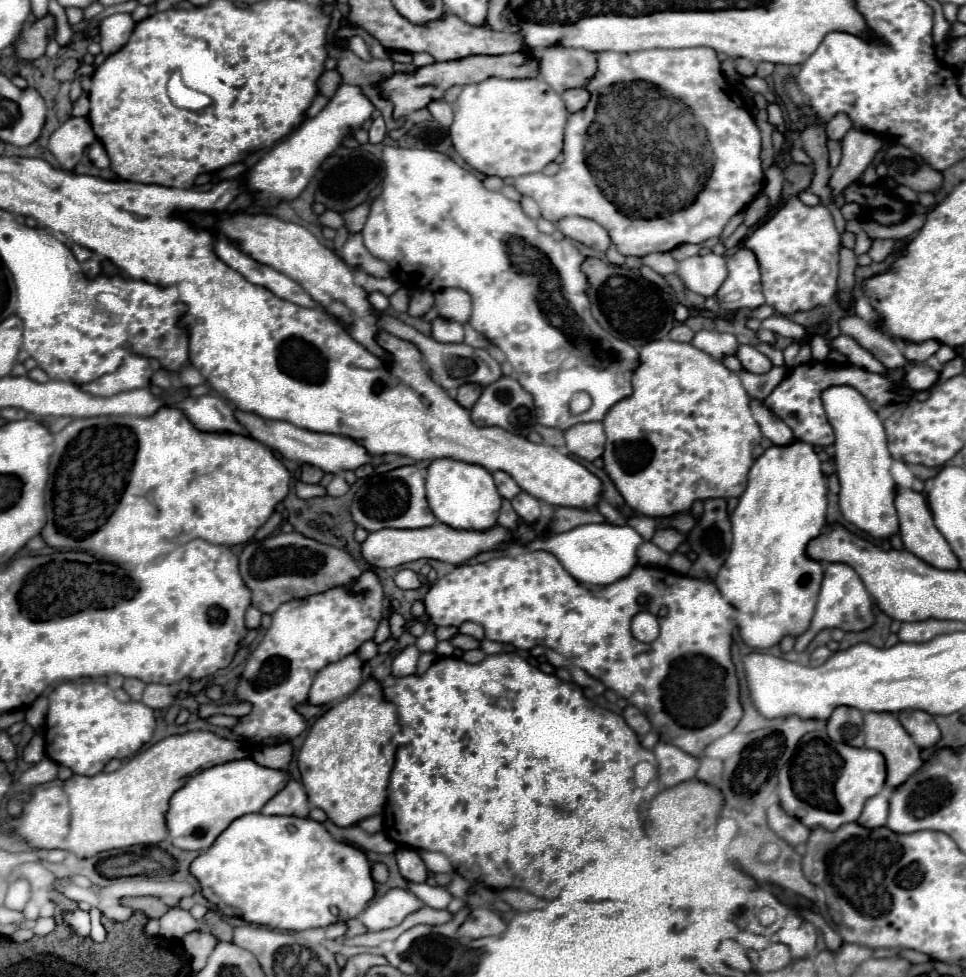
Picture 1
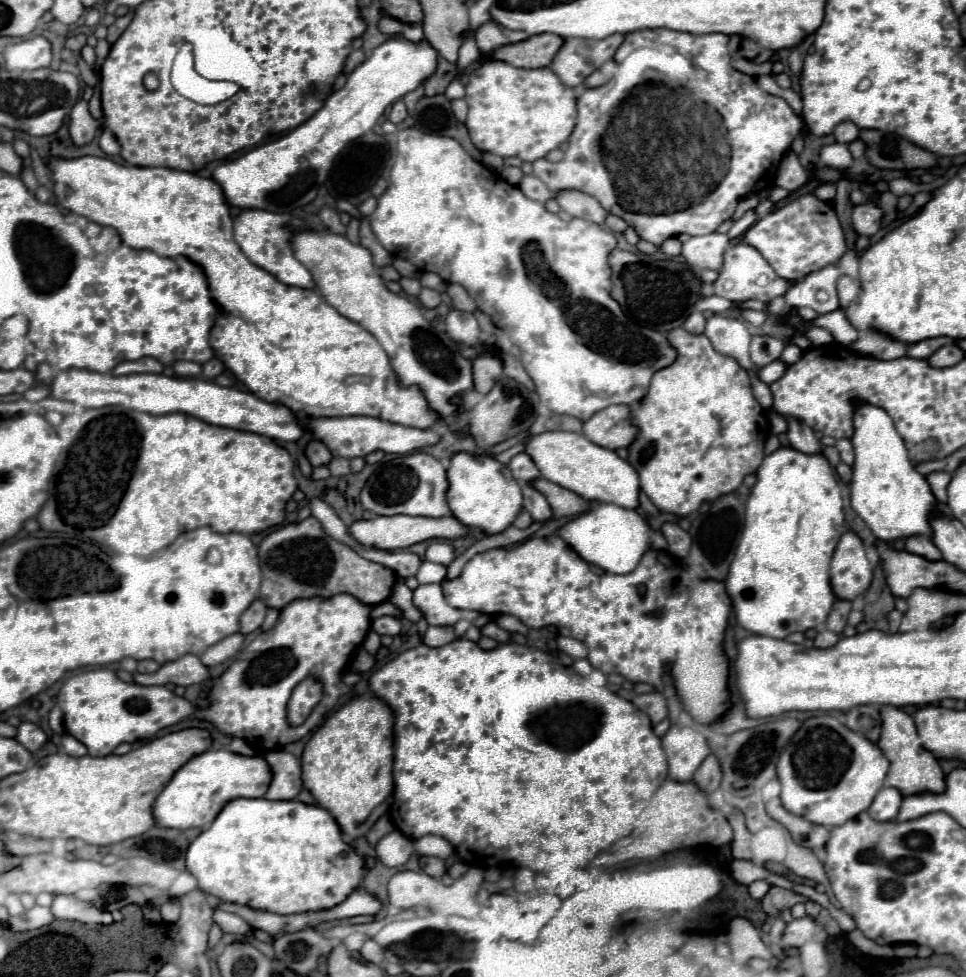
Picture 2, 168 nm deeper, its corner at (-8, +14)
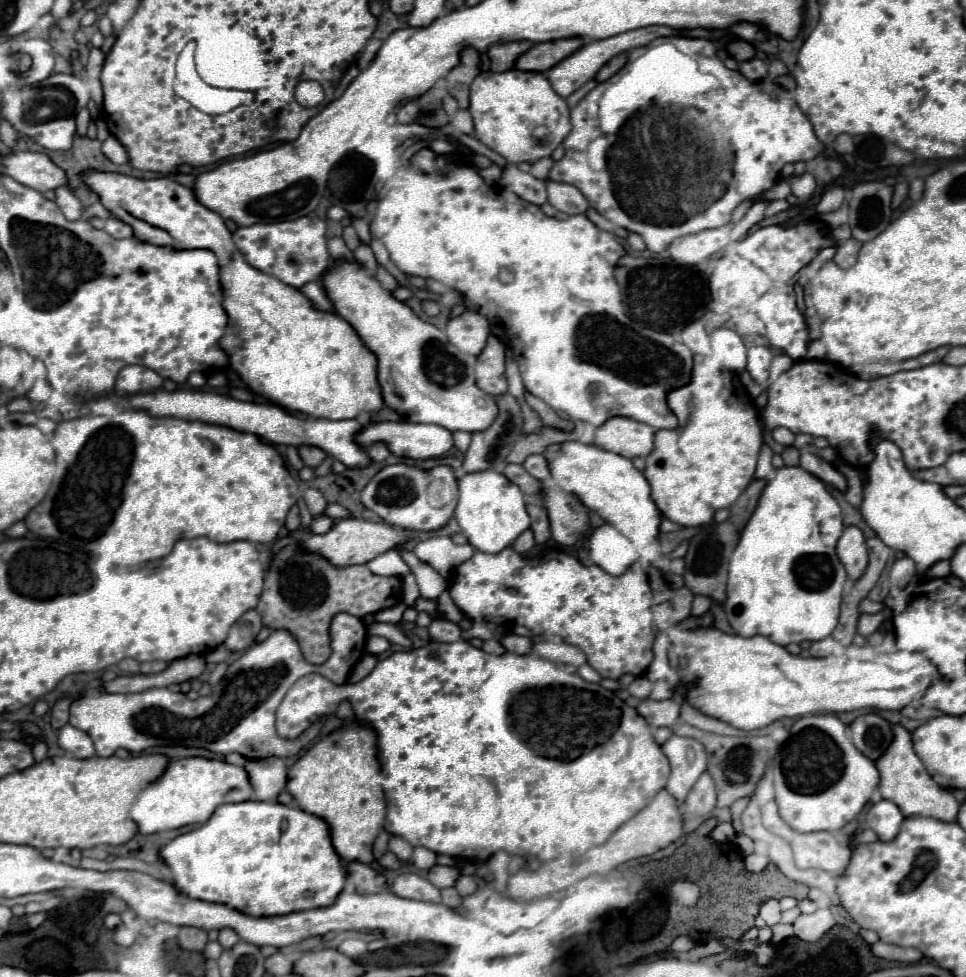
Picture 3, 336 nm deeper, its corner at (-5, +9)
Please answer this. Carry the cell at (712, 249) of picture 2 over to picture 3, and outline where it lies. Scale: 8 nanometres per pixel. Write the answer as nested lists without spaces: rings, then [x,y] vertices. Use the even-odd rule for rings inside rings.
[[[731,225],[683,237],[675,247],[673,259],[681,265],[695,265],[709,259],[713,253],[717,253],[721,247],[729,243],[729,227]]]

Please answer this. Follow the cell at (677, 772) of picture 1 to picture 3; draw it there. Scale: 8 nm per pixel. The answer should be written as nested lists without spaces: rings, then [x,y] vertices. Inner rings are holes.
[[[673,735],[665,745],[663,753],[667,755],[671,763],[671,777],[667,783],[667,791],[683,803],[695,781],[705,773],[707,769],[707,755],[703,753],[703,747],[697,745],[693,739],[677,737]],[[695,745],[695,747],[691,747]],[[701,755],[701,757],[699,757]]]

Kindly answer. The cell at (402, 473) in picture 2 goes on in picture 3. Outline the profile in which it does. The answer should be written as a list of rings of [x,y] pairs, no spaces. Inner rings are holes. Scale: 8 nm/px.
[[[389,465],[365,485],[361,503],[393,527],[405,531],[437,531],[453,517],[457,497],[457,475],[449,465],[437,465],[429,471],[409,465]]]

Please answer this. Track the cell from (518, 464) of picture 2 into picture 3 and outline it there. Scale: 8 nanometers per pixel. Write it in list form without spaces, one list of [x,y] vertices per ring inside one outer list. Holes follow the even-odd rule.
[[[531,455],[531,457],[527,457],[527,461],[523,463],[523,467],[527,469],[529,475],[533,475],[539,481],[547,481],[551,477],[547,459],[543,455]]]

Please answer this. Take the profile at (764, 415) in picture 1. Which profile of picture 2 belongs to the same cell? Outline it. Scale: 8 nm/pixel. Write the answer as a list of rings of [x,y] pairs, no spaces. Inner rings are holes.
[[[788,418],[786,422],[788,422],[786,436],[796,450],[802,450],[804,454],[820,452],[820,442],[816,440],[810,426],[806,426],[802,420],[796,420],[796,418]]]

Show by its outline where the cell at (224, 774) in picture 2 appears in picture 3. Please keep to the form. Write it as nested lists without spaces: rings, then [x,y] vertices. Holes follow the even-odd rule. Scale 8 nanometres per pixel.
[[[177,759],[169,761],[163,775],[153,783],[147,783],[133,803],[129,817],[135,821],[141,835],[179,829],[183,825],[201,825],[223,803],[239,803],[251,799],[251,785],[247,783],[247,771],[237,765],[229,765],[219,759]]]

